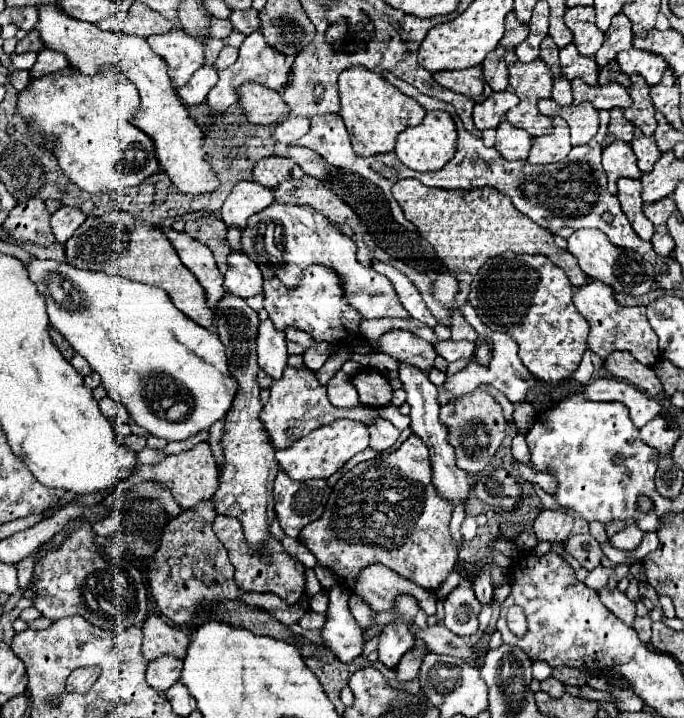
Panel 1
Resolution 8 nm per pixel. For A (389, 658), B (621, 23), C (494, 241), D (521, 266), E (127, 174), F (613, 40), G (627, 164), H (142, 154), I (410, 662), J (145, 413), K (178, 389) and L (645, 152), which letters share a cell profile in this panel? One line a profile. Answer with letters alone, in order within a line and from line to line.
A
B F
C
D
E H
G
I
J K
L

